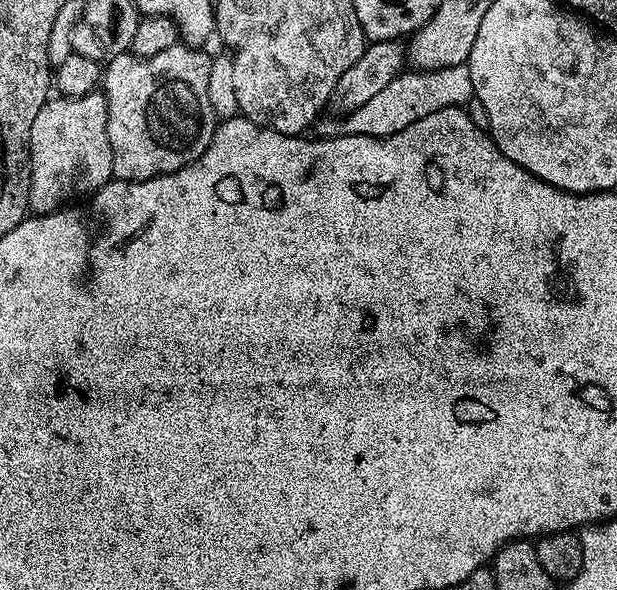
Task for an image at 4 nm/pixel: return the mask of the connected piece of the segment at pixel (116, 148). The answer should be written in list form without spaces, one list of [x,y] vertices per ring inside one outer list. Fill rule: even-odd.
[[[179,43],[173,45],[172,47],[168,47],[168,51],[160,51],[160,55],[152,55],[151,57],[135,57],[133,53],[116,53],[113,54],[105,62],[104,72],[102,74],[102,80],[100,82],[101,92],[106,94],[106,102],[108,103],[108,143],[112,143],[112,167],[114,168],[114,177],[120,181],[147,181],[148,179],[152,179],[153,177],[159,177],[160,175],[168,175],[169,173],[175,173],[176,171],[180,171],[180,167],[184,167],[185,165],[191,165],[197,157],[200,155],[204,155],[204,151],[207,147],[212,143],[212,135],[214,134],[214,126],[216,124],[216,118],[214,112],[212,111],[212,102],[208,100],[208,71],[210,70],[210,62],[212,60],[211,54],[206,54],[207,50],[202,47],[195,47],[192,45],[188,45],[185,43]]]

